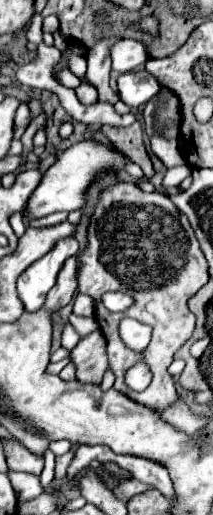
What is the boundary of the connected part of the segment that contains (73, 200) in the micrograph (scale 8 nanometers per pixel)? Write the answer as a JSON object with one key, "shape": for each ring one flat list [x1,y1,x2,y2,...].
{"shape":[[84,140,80,144,66,148,64,152,58,154,56,162,44,172,38,188,34,190,34,194,28,198,28,202,24,206,24,216,26,218,42,218,52,212,80,210,84,204,86,188,92,184,96,174,116,168,116,166,124,168,124,160,126,160,126,156,122,156,114,148,108,148,96,140]]}

